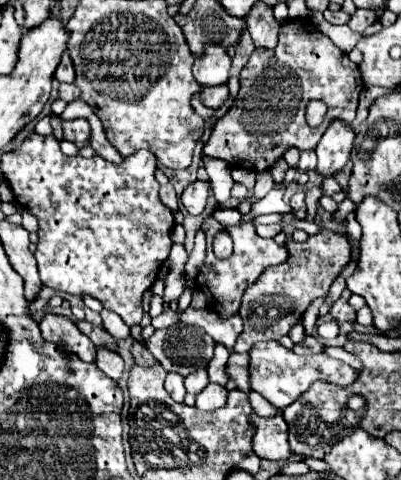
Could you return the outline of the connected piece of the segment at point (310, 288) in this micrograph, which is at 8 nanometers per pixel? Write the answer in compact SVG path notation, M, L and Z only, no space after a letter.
M321 229L317 235L309 237L309 241L305 241L305 243L289 241L287 251L289 251L289 259L283 265L269 267L259 277L259 281L245 291L245 295L255 295L249 299L257 299L257 295L269 295L269 319L261 319L259 313L253 311L253 307L249 303L243 305L245 329L235 343L235 349L233 349L235 353L247 353L251 349L251 345L257 341L281 339L283 335L287 335L293 325L293 319L301 317L315 297L321 297L329 291L335 275L339 275L341 269L351 259L349 243L341 235L337 235L329 229Z

